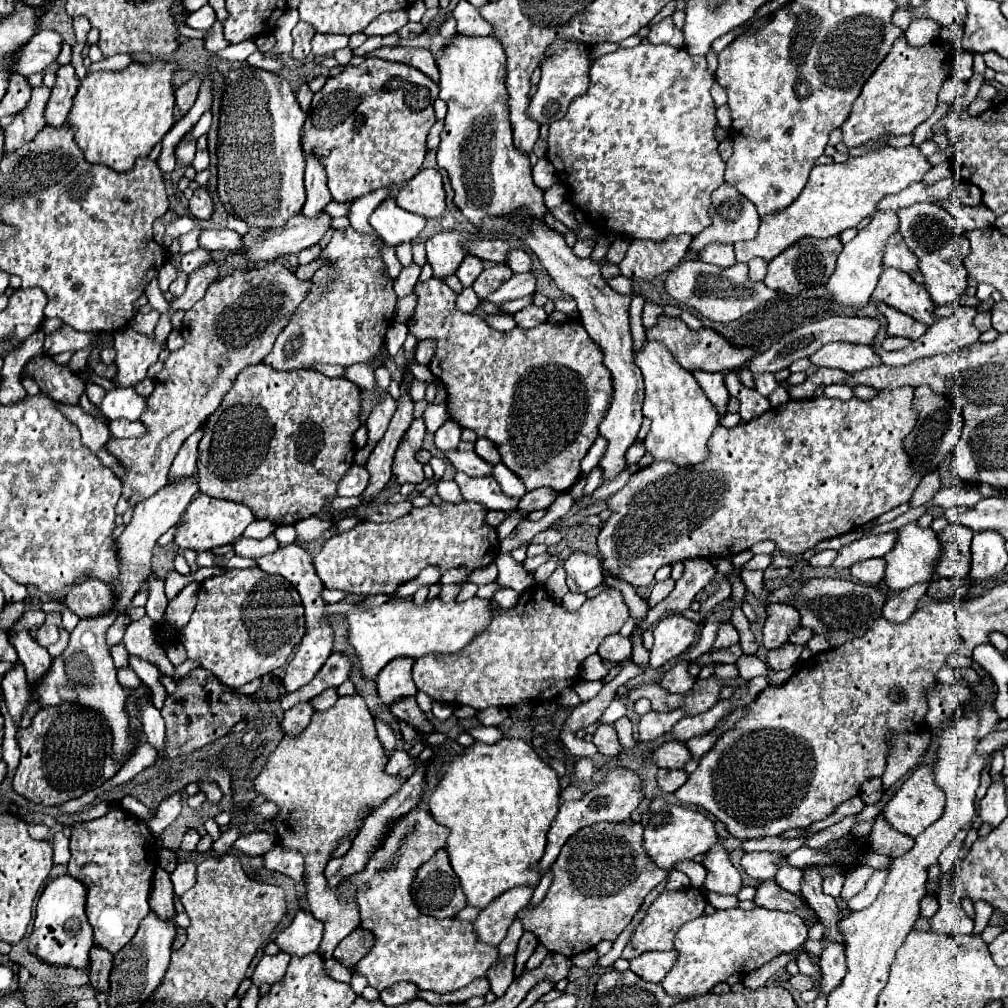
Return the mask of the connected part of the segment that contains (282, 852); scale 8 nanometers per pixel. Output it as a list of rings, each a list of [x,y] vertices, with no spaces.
[[[274,842],[274,846],[262,856],[262,866],[272,872],[280,872],[284,876],[290,876],[298,882],[296,890],[298,894],[304,894],[304,884],[302,884],[302,872],[304,872],[304,858],[298,850],[282,846],[280,842]]]

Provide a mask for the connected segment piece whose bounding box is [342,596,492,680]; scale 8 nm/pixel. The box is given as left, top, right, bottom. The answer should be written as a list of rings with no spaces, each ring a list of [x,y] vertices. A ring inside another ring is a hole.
[[[470,598],[464,602],[424,602],[416,606],[412,600],[388,600],[382,606],[364,610],[350,608],[342,614],[348,624],[348,642],[358,658],[358,668],[364,680],[374,680],[376,674],[394,658],[420,658],[424,654],[454,654],[462,650],[488,622],[490,602],[482,598]]]

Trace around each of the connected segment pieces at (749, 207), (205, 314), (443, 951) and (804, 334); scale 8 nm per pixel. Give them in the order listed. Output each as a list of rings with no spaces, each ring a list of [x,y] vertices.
[[[722,184],[712,192],[710,218],[712,226],[690,244],[694,252],[700,252],[712,242],[736,244],[740,240],[752,240],[760,226],[756,206],[748,198],[744,198],[734,186],[728,184]]]
[[[268,262],[262,268],[248,270],[248,274],[230,274],[220,282],[212,282],[204,298],[198,300],[186,312],[184,326],[180,328],[184,346],[176,352],[170,352],[162,372],[154,378],[154,392],[146,398],[148,406],[140,416],[140,422],[146,426],[148,432],[140,438],[126,438],[126,440],[110,438],[104,444],[106,452],[112,454],[126,470],[126,474],[120,478],[122,496],[118,500],[116,514],[124,514],[128,508],[134,508],[138,502],[154,496],[160,488],[168,484],[168,470],[182,442],[202,426],[204,418],[208,418],[212,410],[216,410],[220,398],[224,398],[236,374],[246,366],[260,364],[270,354],[274,338],[288,324],[288,318],[292,316],[296,306],[304,300],[304,294],[308,294],[308,280],[298,280],[294,272],[290,272],[282,262]]]
[[[412,808],[388,826],[382,846],[372,854],[366,868],[340,882],[356,888],[354,902],[360,910],[358,928],[372,932],[374,936],[370,952],[352,968],[352,972],[364,976],[368,986],[378,992],[396,982],[412,982],[420,990],[448,994],[460,990],[476,978],[486,976],[492,962],[498,958],[498,948],[480,942],[472,922],[462,922],[457,917],[443,920],[430,918],[420,914],[412,900],[416,870],[428,862],[436,850],[446,846],[446,838],[446,826],[432,822],[432,816],[426,810]]]
[[[830,316],[818,322],[810,322],[806,326],[800,326],[788,334],[784,334],[784,338],[780,338],[776,344],[772,344],[764,354],[758,354],[756,358],[752,358],[750,362],[750,370],[752,374],[762,374],[762,372],[778,372],[782,368],[788,368],[794,360],[800,358],[808,358],[810,354],[814,354],[816,350],[820,350],[824,344],[830,342],[852,342],[852,344],[872,344],[876,332],[878,332],[880,324],[876,318],[860,318],[860,316]]]

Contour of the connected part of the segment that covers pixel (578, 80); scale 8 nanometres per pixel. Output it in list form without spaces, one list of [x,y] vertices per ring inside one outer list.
[[[556,38],[550,46],[548,46],[548,54],[544,54],[544,60],[540,62],[540,70],[542,70],[542,78],[538,84],[536,94],[532,96],[532,102],[528,106],[528,114],[532,118],[536,118],[538,124],[550,124],[554,120],[560,120],[570,102],[578,96],[584,94],[588,88],[588,72],[592,66],[592,56],[590,56],[590,48],[586,44],[568,40],[568,38]]]

